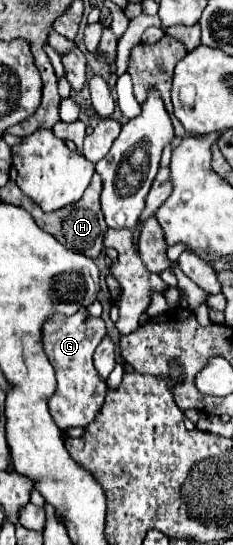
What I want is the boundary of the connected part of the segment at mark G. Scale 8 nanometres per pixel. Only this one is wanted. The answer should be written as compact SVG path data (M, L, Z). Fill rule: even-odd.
M86 309L64 317L54 315L46 321L44 327L44 351L56 371L58 379L58 391L52 395L48 407L54 423L66 431L70 427L86 427L90 421L94 421L96 413L100 411L104 397L106 397L106 383L98 379L98 373L94 371L92 355L102 337L106 335L106 325L100 317L92 317Z

